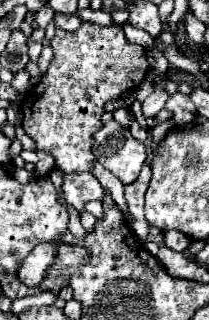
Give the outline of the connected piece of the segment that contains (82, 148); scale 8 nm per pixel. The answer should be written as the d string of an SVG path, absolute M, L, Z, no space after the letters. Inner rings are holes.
M84 22L76 32L56 28L54 58L40 84L32 86L22 106L22 128L38 150L48 150L62 172L88 172L94 162L94 132L100 130L104 104L128 90L136 90L148 74L146 50L130 44L122 26L96 26Z

